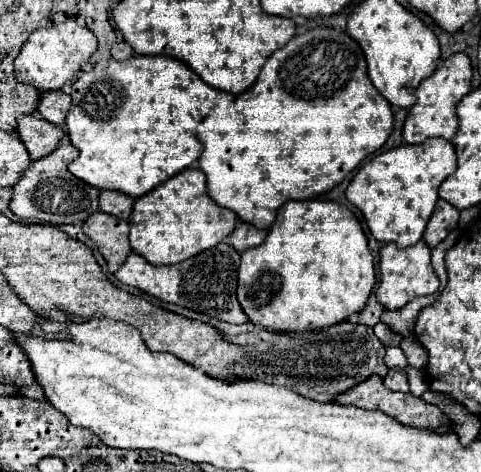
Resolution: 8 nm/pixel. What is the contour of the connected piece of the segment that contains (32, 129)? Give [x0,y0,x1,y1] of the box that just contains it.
[17,114,63,160]

